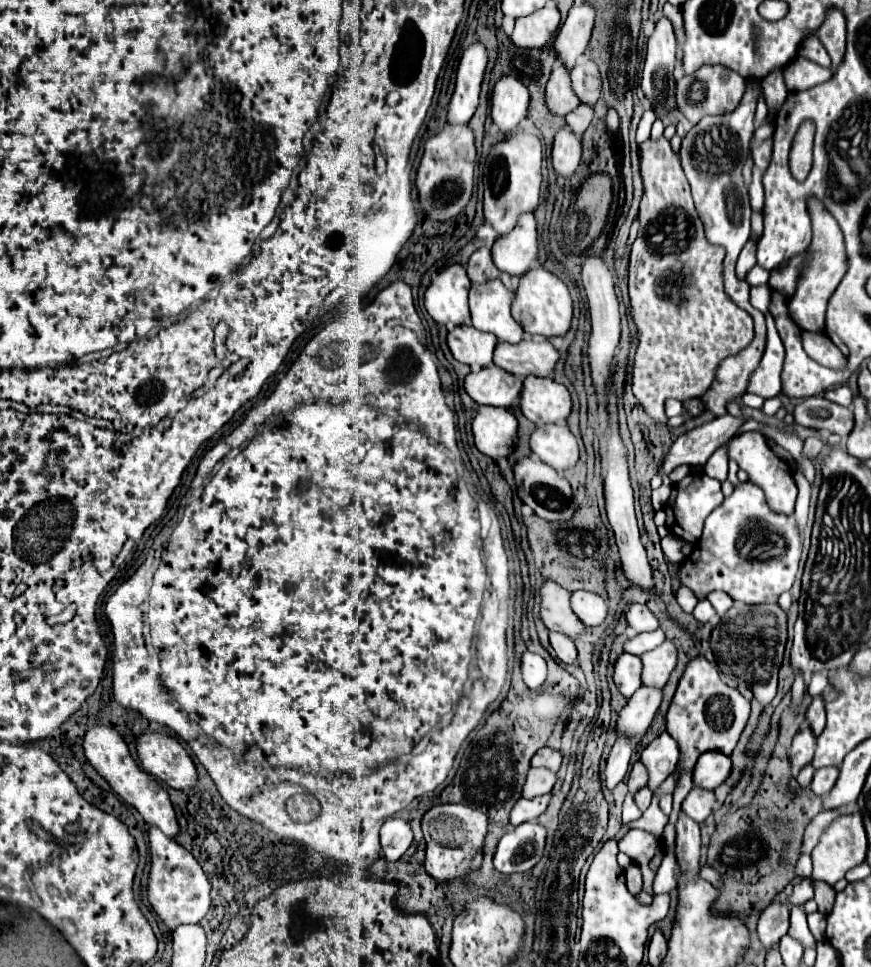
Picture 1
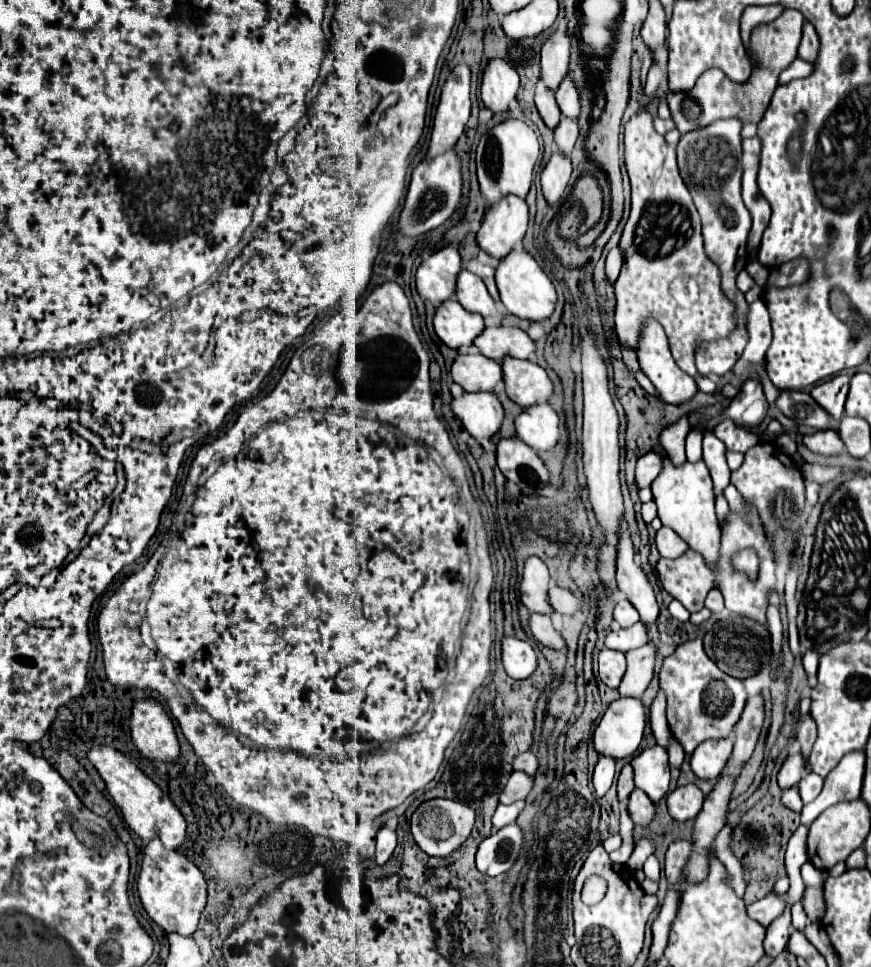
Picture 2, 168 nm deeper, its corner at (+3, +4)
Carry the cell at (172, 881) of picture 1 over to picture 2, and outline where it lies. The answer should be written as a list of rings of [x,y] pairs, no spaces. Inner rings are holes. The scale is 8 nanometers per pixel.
[[[153,838],[143,850],[143,864],[137,886],[143,908],[147,910],[151,920],[159,924],[167,934],[177,932],[181,936],[191,936],[197,930],[199,916],[207,900],[207,882],[201,870],[183,854],[167,850],[159,842],[159,838]]]

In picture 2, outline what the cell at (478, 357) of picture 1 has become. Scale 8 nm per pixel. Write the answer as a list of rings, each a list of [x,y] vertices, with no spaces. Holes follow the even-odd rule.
[[[447,300],[435,308],[433,326],[437,336],[453,350],[461,344],[473,344],[473,340],[483,332],[483,318],[475,312],[463,310],[457,300]]]

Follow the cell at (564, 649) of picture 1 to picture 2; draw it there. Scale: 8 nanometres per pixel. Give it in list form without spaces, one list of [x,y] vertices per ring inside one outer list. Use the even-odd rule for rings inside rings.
[[[531,614],[529,616],[529,628],[535,640],[549,648],[565,648],[565,640],[555,632],[549,614]]]

